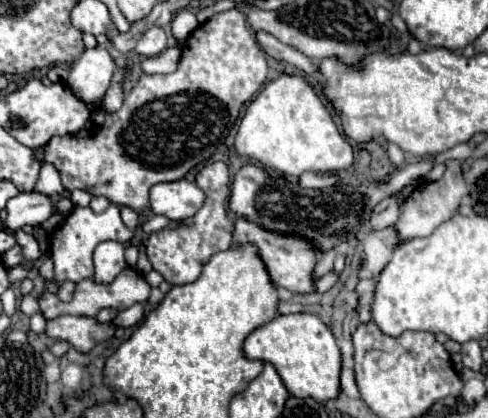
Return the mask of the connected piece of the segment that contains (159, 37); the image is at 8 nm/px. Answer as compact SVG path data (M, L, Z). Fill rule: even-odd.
M152 27L152 29L148 29L148 31L142 35L142 39L138 41L136 53L142 55L142 57L156 57L156 55L160 55L166 47L168 47L168 39L166 39L164 29Z

